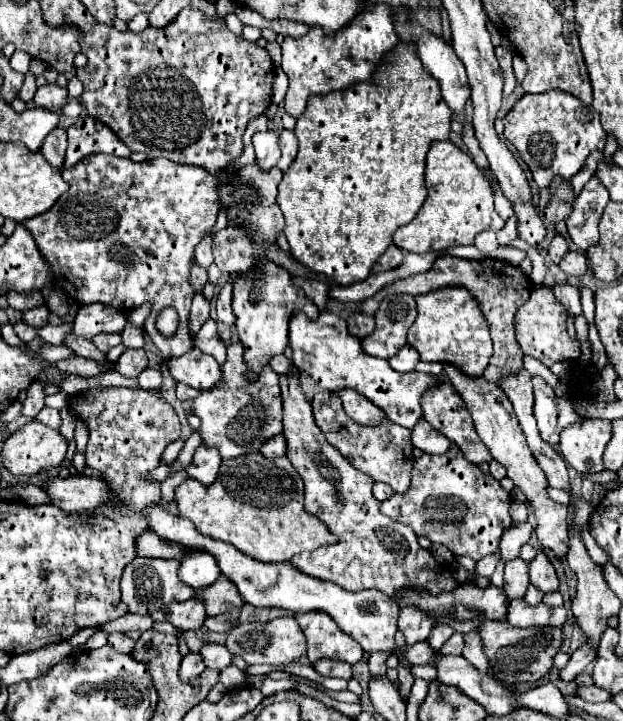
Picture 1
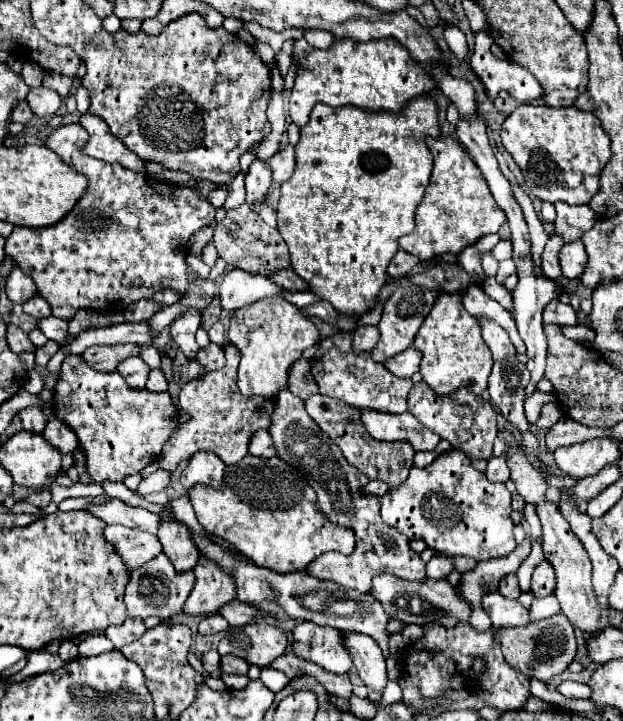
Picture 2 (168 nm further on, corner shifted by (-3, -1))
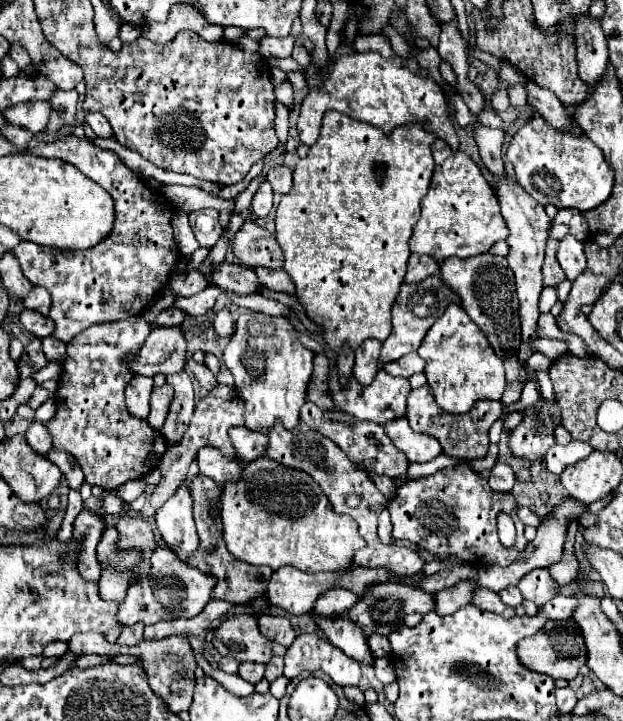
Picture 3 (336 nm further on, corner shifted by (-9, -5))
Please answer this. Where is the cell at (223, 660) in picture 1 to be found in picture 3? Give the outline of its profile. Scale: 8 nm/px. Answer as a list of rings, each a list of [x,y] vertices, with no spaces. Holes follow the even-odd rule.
[[[241,663],[241,667],[239,667],[239,677],[243,677],[245,681],[249,681],[253,685],[263,679],[263,673],[265,673],[265,665],[261,665],[261,663]]]

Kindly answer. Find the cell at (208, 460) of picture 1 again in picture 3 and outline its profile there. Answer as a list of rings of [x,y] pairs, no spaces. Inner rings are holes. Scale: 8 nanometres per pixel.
[[[215,447],[199,449],[197,463],[199,463],[199,471],[203,475],[211,477],[219,485],[239,479],[241,471],[243,471],[243,465],[239,459],[227,459],[227,455],[217,451]]]

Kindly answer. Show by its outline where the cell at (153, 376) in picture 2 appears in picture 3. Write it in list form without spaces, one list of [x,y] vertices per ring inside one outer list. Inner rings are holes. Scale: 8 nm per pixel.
[[[163,385],[163,387],[155,387],[151,393],[151,413],[147,417],[147,423],[151,423],[151,427],[155,427],[155,431],[161,433],[163,423],[169,415],[169,405],[173,401],[173,387],[171,385]]]

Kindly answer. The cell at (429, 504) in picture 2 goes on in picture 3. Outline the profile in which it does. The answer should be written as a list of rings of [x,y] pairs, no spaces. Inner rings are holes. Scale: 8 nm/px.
[[[467,465],[447,467],[435,475],[411,479],[403,483],[395,497],[389,501],[389,513],[393,523],[393,537],[413,541],[439,559],[457,557],[473,567],[501,565],[507,567],[519,559],[527,539],[523,537],[523,523],[515,515],[515,497],[511,493],[495,493],[487,481],[471,471]],[[497,513],[509,513],[517,527],[517,539],[513,547],[505,547],[497,537]]]

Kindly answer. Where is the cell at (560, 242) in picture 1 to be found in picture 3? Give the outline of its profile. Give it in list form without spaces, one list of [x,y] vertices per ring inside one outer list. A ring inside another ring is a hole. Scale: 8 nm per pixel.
[[[547,239],[547,247],[545,247],[545,263],[543,263],[543,283],[545,287],[555,287],[561,281],[565,281],[563,269],[559,267],[557,259],[555,259],[555,251],[559,247],[557,239]]]

